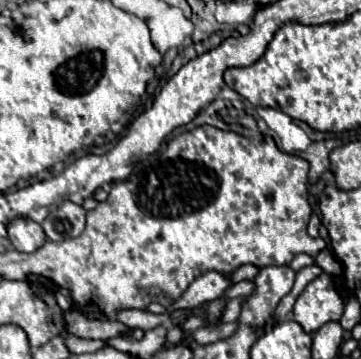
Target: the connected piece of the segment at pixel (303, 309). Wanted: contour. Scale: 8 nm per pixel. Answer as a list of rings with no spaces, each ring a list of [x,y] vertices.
[[[320,273],[312,283],[308,283],[294,303],[294,319],[306,333],[318,331],[328,321],[340,321],[342,313],[344,303],[328,273]]]

